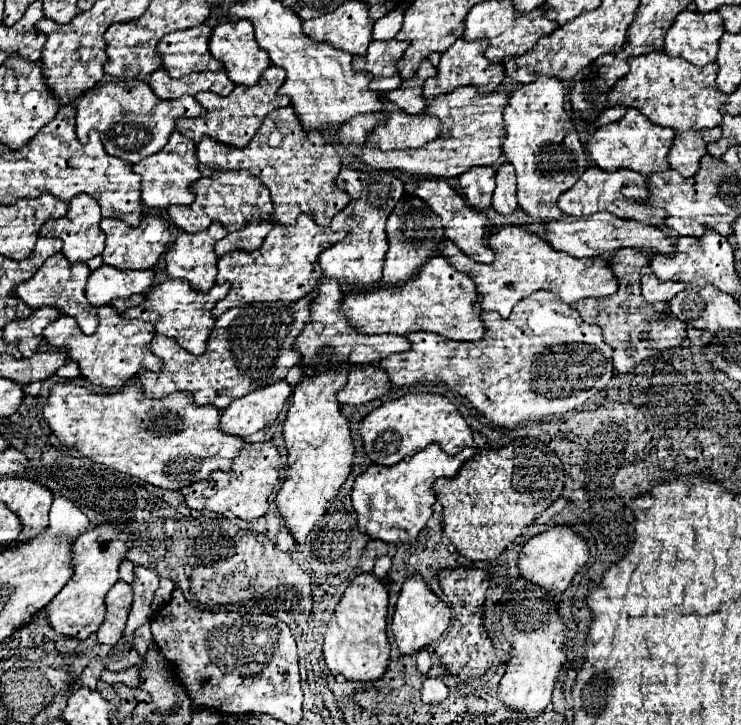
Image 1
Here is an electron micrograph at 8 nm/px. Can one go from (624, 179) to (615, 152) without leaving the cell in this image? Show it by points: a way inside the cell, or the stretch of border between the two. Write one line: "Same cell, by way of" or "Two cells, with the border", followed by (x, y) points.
Two cells, with the border (591, 163), (603, 170), (607, 170), (607, 172), (626, 168), (627, 170), (633, 170), (633, 172), (649, 176)

